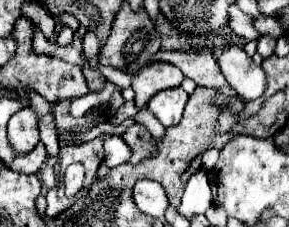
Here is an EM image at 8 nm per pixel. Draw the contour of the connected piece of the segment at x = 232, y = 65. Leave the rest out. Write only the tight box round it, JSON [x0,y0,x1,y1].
[217,44,267,100]

